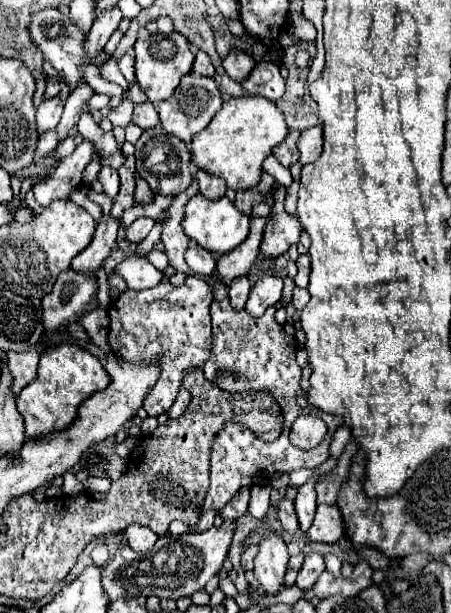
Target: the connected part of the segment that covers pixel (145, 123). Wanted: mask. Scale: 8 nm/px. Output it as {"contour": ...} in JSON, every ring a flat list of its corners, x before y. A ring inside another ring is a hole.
{"contour":[[150,102,136,104,136,108,134,108,134,116,132,116,132,122,138,124,142,130,154,128,154,126,160,122,160,120,158,120,158,112,156,112,156,106,150,104]]}

